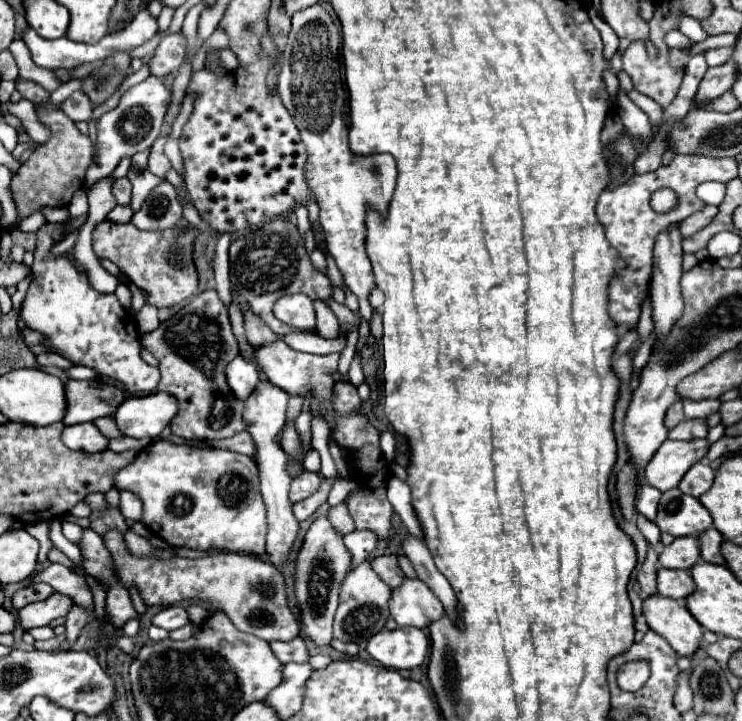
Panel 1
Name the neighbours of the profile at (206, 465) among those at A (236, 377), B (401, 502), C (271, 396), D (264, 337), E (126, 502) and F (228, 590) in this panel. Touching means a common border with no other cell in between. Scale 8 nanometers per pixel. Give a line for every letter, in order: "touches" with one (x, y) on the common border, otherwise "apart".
A: apart
B: apart
C: touches (263, 502)
D: apart
E: touches (138, 499)
F: touches (234, 550)

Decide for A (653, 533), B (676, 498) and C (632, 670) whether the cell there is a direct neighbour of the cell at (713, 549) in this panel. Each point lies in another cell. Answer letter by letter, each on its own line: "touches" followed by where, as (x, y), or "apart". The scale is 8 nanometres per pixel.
A: apart
B: touches (704, 530)
C: apart

